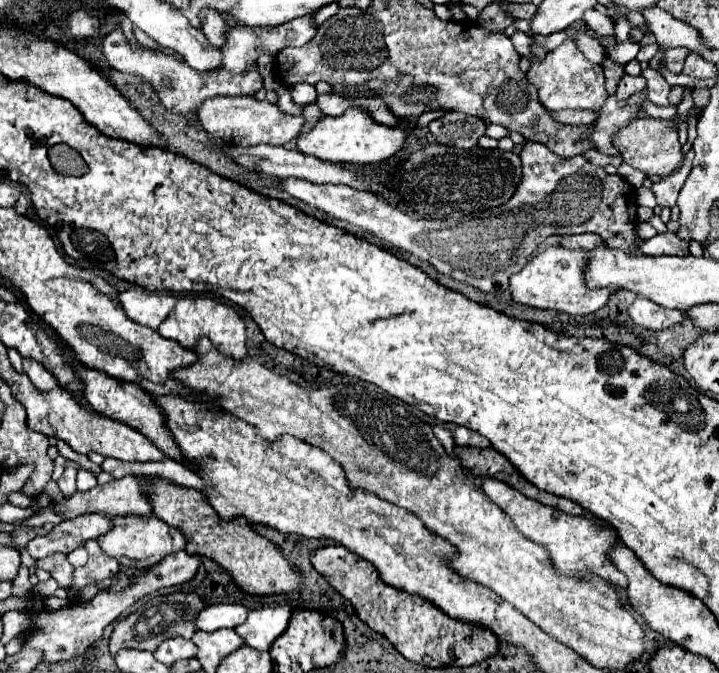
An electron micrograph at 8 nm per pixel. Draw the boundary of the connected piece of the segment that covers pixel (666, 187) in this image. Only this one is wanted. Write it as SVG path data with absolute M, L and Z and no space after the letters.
M692 152L686 154L686 160L684 164L663 180L653 183L651 190L655 195L656 202L661 208L673 208L676 206L676 198L678 198L678 192L684 184L684 180L688 178L690 174L690 168L692 168Z

